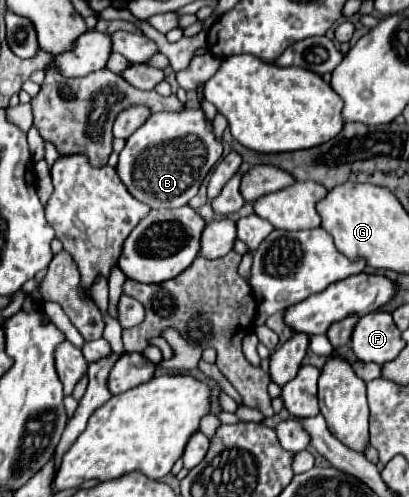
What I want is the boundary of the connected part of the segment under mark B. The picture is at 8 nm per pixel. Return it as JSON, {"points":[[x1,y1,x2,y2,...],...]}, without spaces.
{"points":[[183,109,179,113,153,113,127,141,119,153,117,175,127,187,127,191,151,209,177,209,193,199,213,165,221,159,223,147,213,135,213,125,201,109]]}

